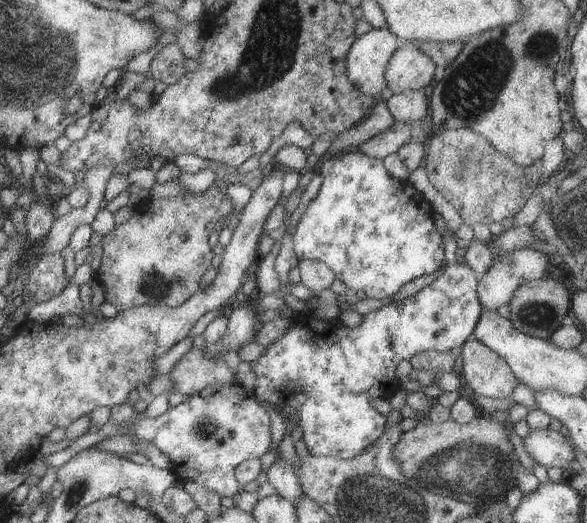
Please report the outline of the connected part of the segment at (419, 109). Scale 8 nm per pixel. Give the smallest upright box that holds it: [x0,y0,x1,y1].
[386,88,428,124]

